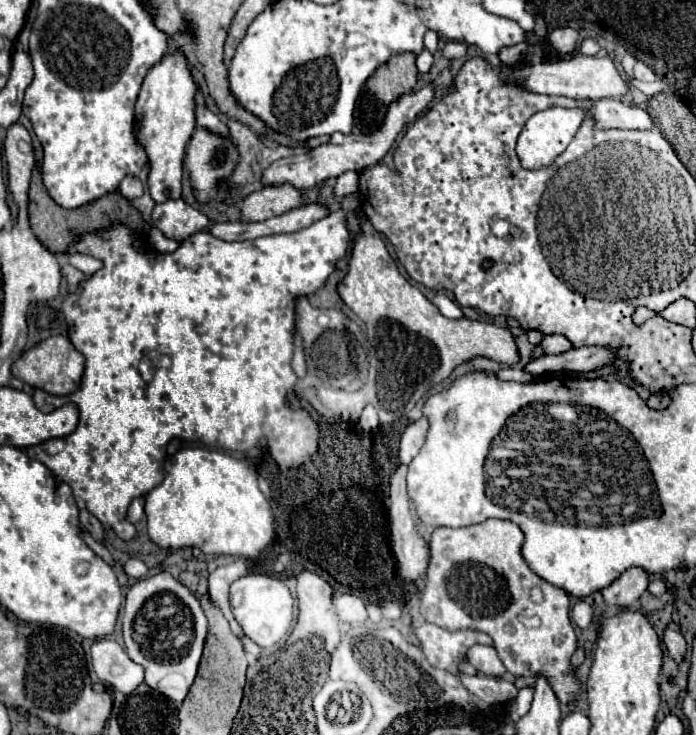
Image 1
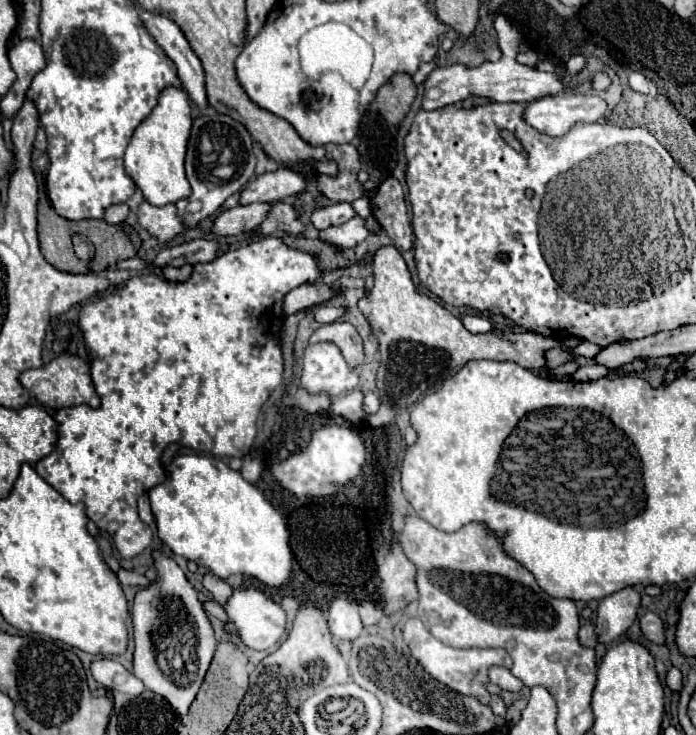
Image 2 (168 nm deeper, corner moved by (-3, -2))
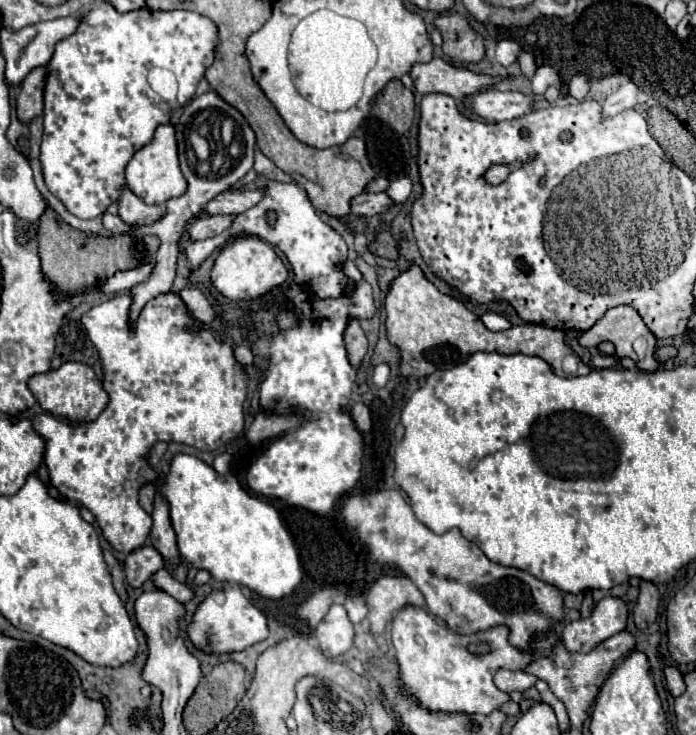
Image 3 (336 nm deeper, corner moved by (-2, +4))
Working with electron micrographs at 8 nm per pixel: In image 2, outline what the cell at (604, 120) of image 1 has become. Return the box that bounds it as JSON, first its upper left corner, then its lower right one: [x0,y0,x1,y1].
[525,94,607,138]

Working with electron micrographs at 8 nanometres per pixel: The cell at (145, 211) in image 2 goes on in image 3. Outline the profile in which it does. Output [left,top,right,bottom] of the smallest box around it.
[118,188,164,226]

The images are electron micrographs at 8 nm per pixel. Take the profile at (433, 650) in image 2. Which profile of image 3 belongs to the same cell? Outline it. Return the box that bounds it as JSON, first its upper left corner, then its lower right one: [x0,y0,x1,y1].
[392,606,556,714]

